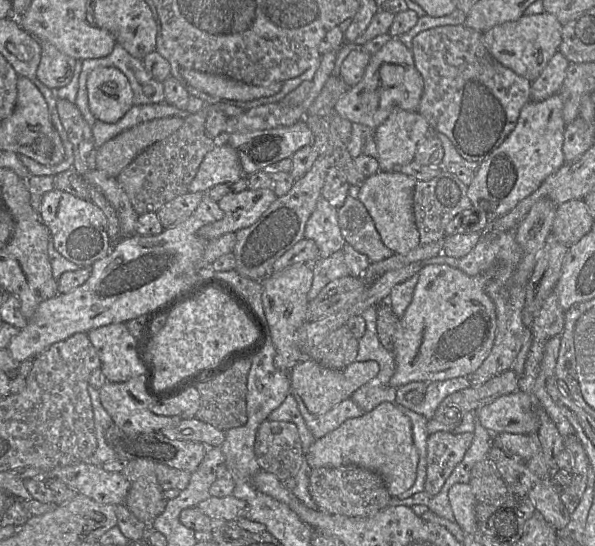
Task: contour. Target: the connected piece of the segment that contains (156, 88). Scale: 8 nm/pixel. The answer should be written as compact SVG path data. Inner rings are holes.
M118 42L106 57L85 59L79 75L78 92L74 101L87 123L93 127L96 118L89 109L87 78L97 67L116 67L128 78L133 91L133 105L161 104L165 102L163 83L155 80L145 69L142 60L129 54Z

